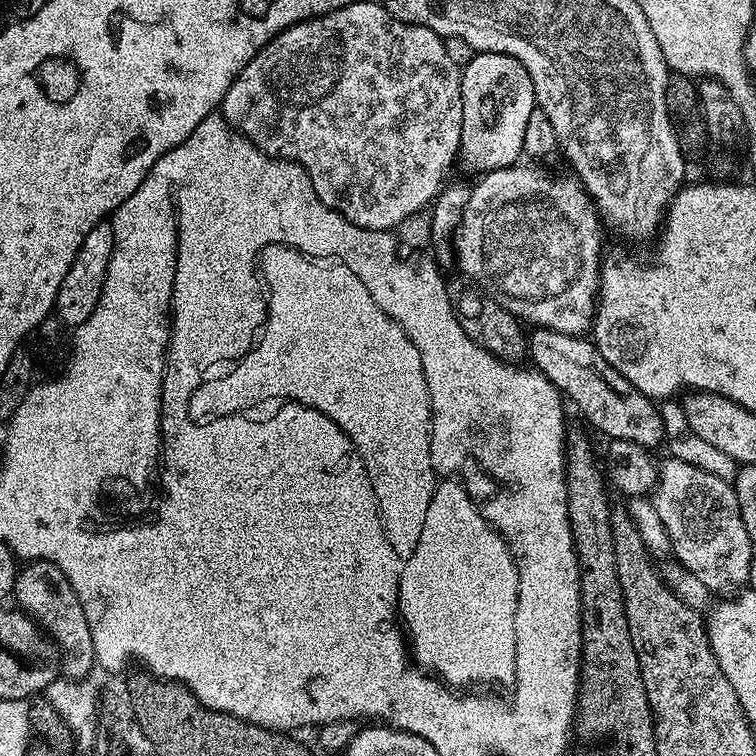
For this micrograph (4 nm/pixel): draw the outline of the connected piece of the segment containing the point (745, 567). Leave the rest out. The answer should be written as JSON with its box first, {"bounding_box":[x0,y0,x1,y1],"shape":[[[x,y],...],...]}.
{"bounding_box":[650,459,754,594],"shape":[[[666,459],[659,465],[656,474],[656,486],[650,499],[672,543],[675,563],[694,574],[704,582],[712,594],[732,594],[743,589],[748,582],[750,562],[754,558],[754,543],[743,526],[742,514],[739,513],[738,498],[733,485],[729,481],[715,477],[706,470],[692,466],[687,462]]]}

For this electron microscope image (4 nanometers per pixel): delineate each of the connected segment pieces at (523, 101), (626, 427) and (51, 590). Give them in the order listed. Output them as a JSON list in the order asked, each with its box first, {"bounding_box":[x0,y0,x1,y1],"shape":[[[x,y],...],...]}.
[{"bounding_box":[460,52,537,174],"shape":[[[476,52],[460,73],[462,86],[461,161],[465,160],[476,174],[511,168],[524,152],[528,116],[537,111],[534,86],[526,66],[506,54]]]},{"bounding_box":[526,327,665,450],"shape":[[[533,327],[531,331],[532,336],[530,332],[526,340],[526,352],[530,360],[532,356],[533,361],[531,360],[531,363],[536,371],[543,374],[571,403],[573,400],[577,410],[598,431],[605,432],[609,441],[626,439],[649,450],[656,450],[656,447],[659,446],[660,448],[665,443],[663,422],[657,401],[651,400],[646,394],[642,394],[642,390],[630,386],[630,382],[626,378],[622,378],[622,374],[618,374],[618,370],[614,370],[614,366],[610,366],[610,362],[606,362],[606,358],[602,358],[602,354],[596,349],[591,339],[571,336],[570,334],[558,334],[556,330],[549,328]]]},{"bounding_box":[11,560,97,681],"shape":[[[33,560],[25,563],[17,571],[16,584],[12,588],[11,595],[16,596],[15,603],[19,611],[35,620],[50,637],[51,643],[60,653],[60,667],[67,679],[80,681],[93,671],[91,668],[97,667],[94,642],[90,638],[90,622],[86,622],[82,602],[78,602],[78,594],[74,594],[70,578],[66,578],[66,574],[62,574],[62,570],[54,566],[54,562]]]}]

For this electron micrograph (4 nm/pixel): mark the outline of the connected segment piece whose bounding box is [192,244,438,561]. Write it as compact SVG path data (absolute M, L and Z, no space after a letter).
M272 244L265 246L260 251L258 272L266 285L267 292L267 319L262 331L259 333L254 346L249 348L248 352L240 358L241 365L236 372L228 368L221 375L220 383L217 383L213 378L208 378L198 385L192 396L192 416L201 418L216 413L231 412L232 409L240 408L240 405L246 405L260 397L274 395L300 397L300 400L307 400L310 404L315 404L316 407L324 409L328 415L336 417L336 420L339 420L344 428L352 433L356 453L360 455L364 469L368 471L376 501L380 507L380 517L382 518L382 526L386 530L386 538L390 542L390 546L394 546L394 554L398 554L401 561L408 560L410 554L414 554L414 549L418 546L418 538L422 535L422 526L426 523L426 509L430 506L430 498L438 483L438 474L433 470L432 459L430 458L432 403L426 386L426 374L422 366L422 358L418 358L418 350L414 347L414 342L410 342L410 338L402 330L402 326L398 326L398 322L390 319L382 310L382 306L378 306L378 302L374 302L374 298L370 298L370 290L366 290L366 286L362 286L358 274L354 274L354 270L350 270L345 264L321 262L319 259L305 256L297 248L290 248L286 244Z

